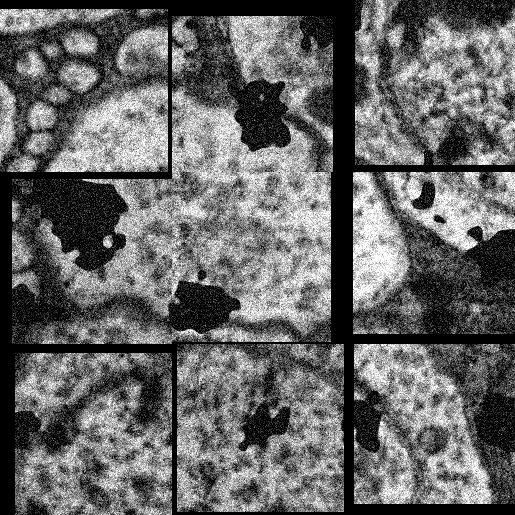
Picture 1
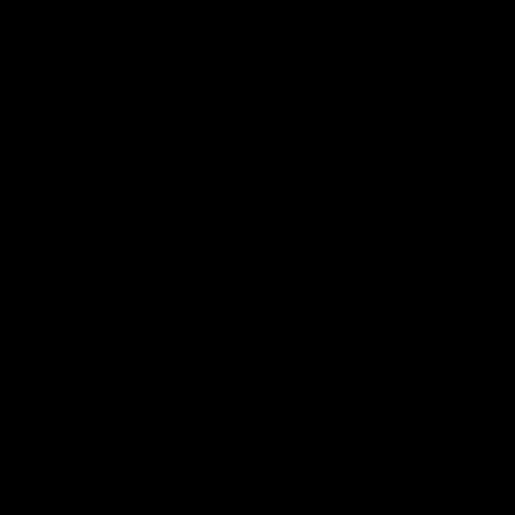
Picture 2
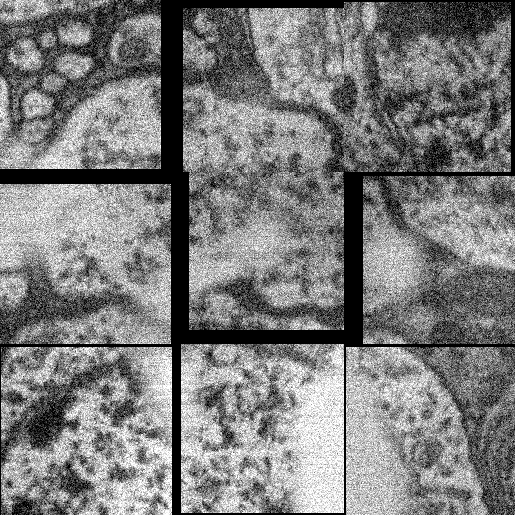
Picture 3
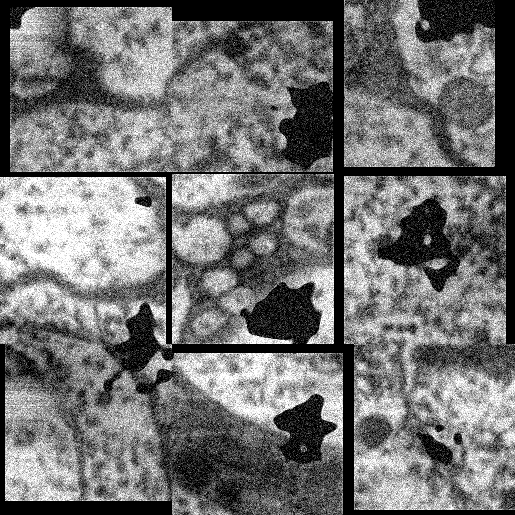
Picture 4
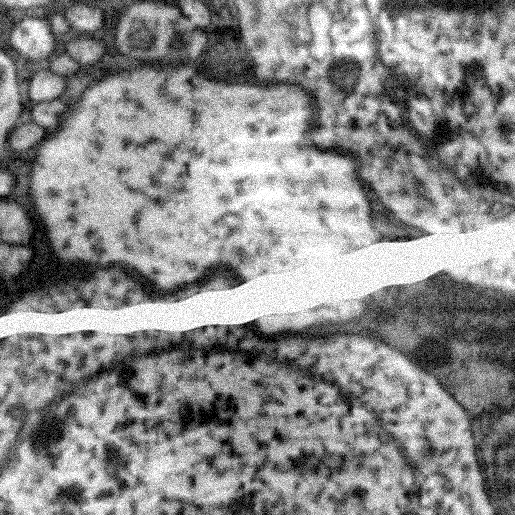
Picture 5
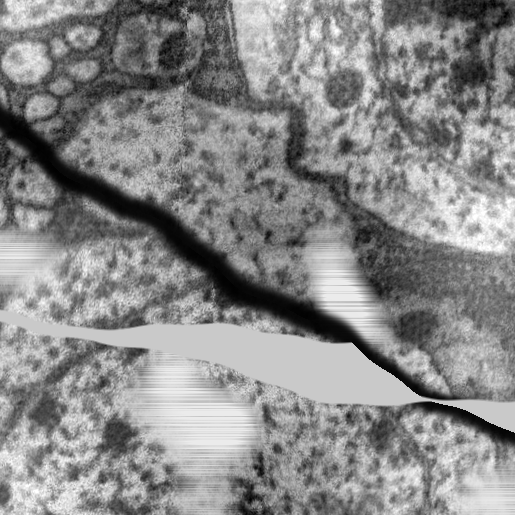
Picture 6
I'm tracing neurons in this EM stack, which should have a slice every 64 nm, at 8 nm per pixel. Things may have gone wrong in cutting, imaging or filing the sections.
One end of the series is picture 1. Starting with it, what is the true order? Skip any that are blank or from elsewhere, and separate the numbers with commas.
1, 3, 5, 6, 4

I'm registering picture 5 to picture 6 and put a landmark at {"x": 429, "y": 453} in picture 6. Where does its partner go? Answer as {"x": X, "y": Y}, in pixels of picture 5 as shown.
{"x": 418, "y": 453}

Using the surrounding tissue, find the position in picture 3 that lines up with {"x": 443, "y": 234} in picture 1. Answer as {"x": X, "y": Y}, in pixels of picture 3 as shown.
{"x": 453, "y": 248}

